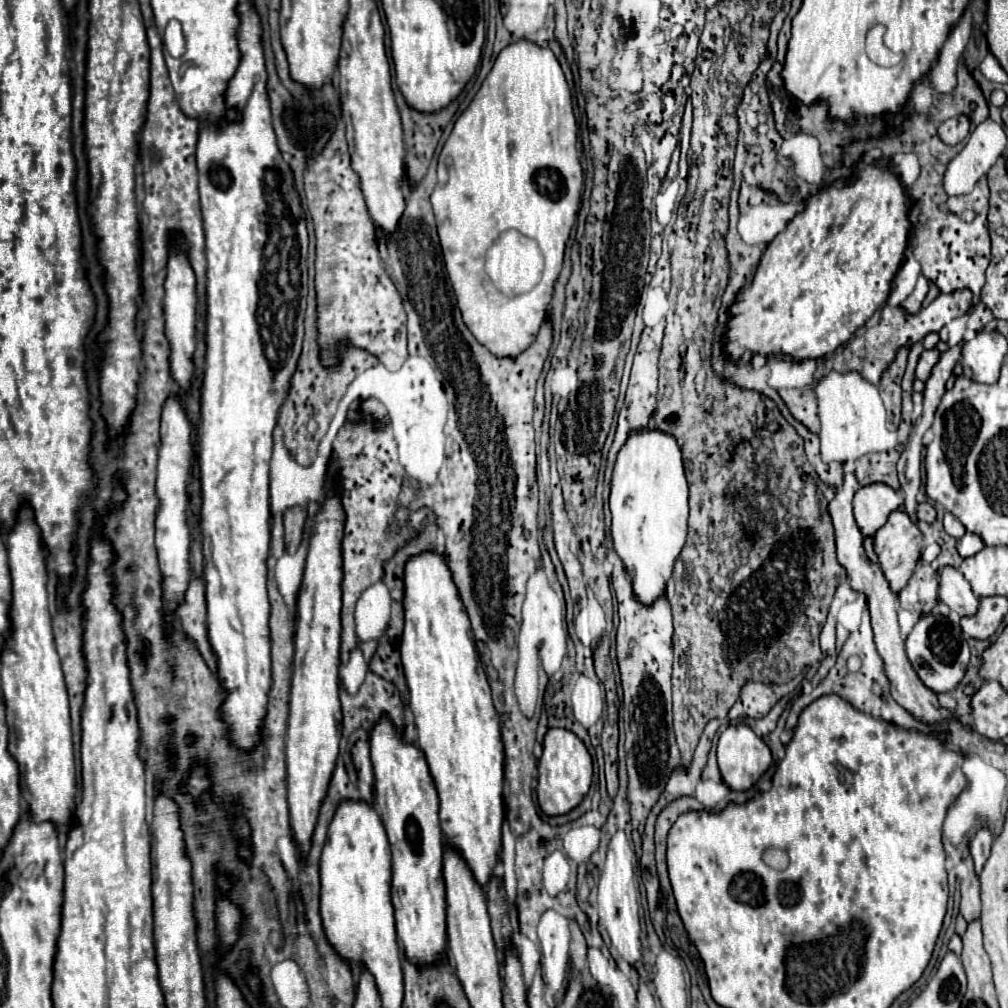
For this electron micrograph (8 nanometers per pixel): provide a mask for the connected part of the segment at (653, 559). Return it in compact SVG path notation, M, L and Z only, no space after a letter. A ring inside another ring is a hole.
M634 429L618 451L610 481L612 541L634 583L634 595L650 605L666 589L674 561L686 541L688 483L676 439L660 429Z

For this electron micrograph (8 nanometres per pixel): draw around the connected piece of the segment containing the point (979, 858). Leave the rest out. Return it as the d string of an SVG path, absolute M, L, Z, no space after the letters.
M982 827L978 829L974 835L972 835L972 841L970 841L970 853L972 853L972 859L974 859L974 865L976 865L976 873L982 871L988 855L990 855L990 845L992 845L992 831L988 827Z

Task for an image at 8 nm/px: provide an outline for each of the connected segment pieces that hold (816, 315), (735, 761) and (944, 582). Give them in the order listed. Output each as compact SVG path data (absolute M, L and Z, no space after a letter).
M860 163L858 169L856 169L856 175L858 175L858 181L852 183L852 185L846 185L844 189L836 189L834 185L830 185L824 191L820 191L818 195L812 195L806 201L804 211L798 213L792 219L792 223L788 223L788 227L780 235L776 235L776 239L766 247L766 251L760 259L760 265L756 269L754 279L738 291L734 303L728 309L728 321L726 321L726 331L724 331L724 351L728 353L728 357L732 361L742 359L744 353L764 355L764 357L768 357L768 355L790 355L794 361L822 359L822 357L834 353L840 345L848 343L852 339L852 335L860 327L864 327L864 323L874 315L874 311L888 299L890 285L892 285L892 279L894 279L894 275L898 271L898 265L904 257L906 239L908 239L910 221L908 221L908 211L906 211L906 195L904 195L904 189L902 189L900 181L896 179L896 175L892 175L886 167L874 167L874 165Z
M728 725L718 739L718 767L722 773L724 783L728 783L730 789L736 791L746 791L750 789L760 775L770 767L772 757L768 745L758 737L748 725Z
M954 567L940 569L940 601L946 603L960 617L972 617L978 613L980 599L972 593L970 583Z

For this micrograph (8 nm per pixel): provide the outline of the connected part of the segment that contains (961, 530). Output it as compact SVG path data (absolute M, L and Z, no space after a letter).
M946 513L944 515L944 529L948 535L952 535L954 539L960 539L964 533L966 533L966 527L952 515L952 513Z

